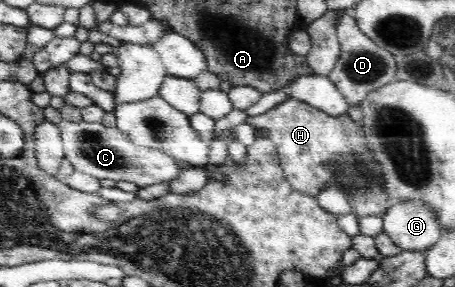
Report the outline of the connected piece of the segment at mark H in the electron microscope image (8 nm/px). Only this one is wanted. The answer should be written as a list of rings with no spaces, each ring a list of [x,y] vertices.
[[[290,98],[262,115],[248,116],[245,122],[267,129],[292,189],[317,197],[324,187],[331,185],[346,194],[354,209],[362,207],[362,215],[358,217],[384,213],[388,194],[382,184],[382,168],[369,149],[361,121],[353,121],[347,113],[330,116],[308,103]]]

